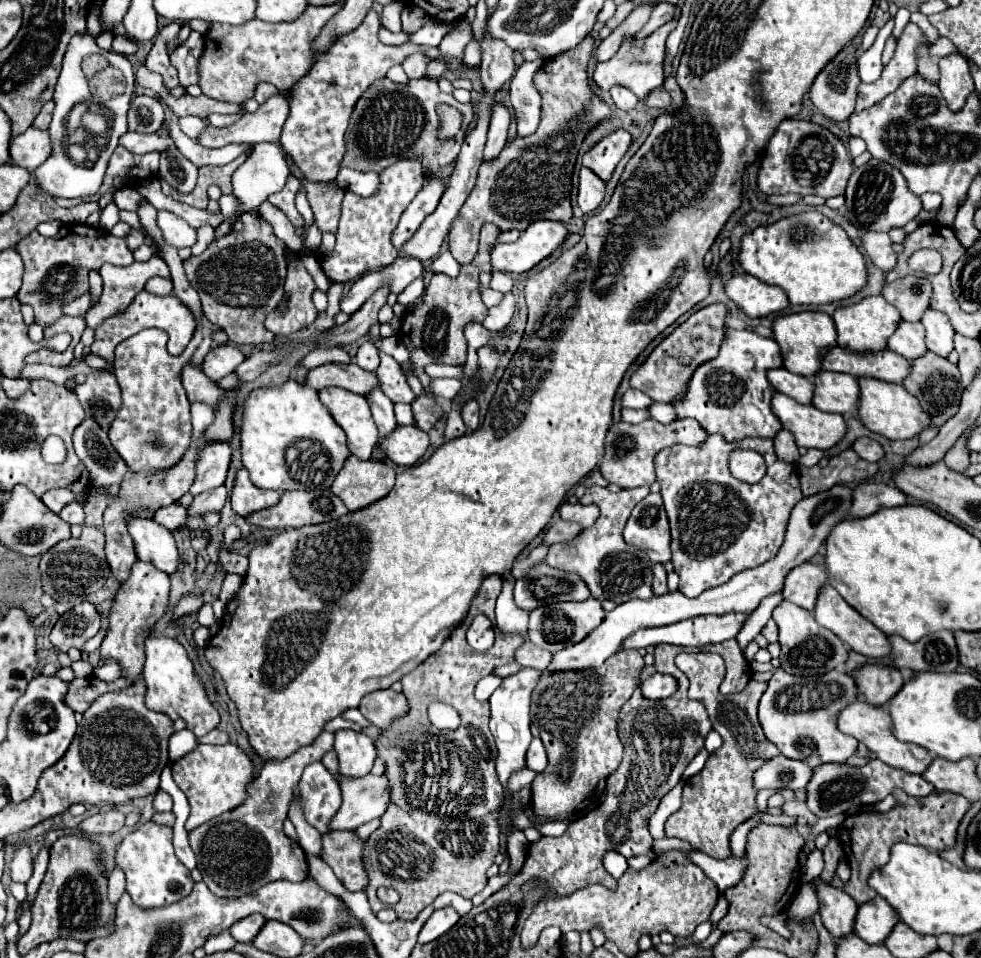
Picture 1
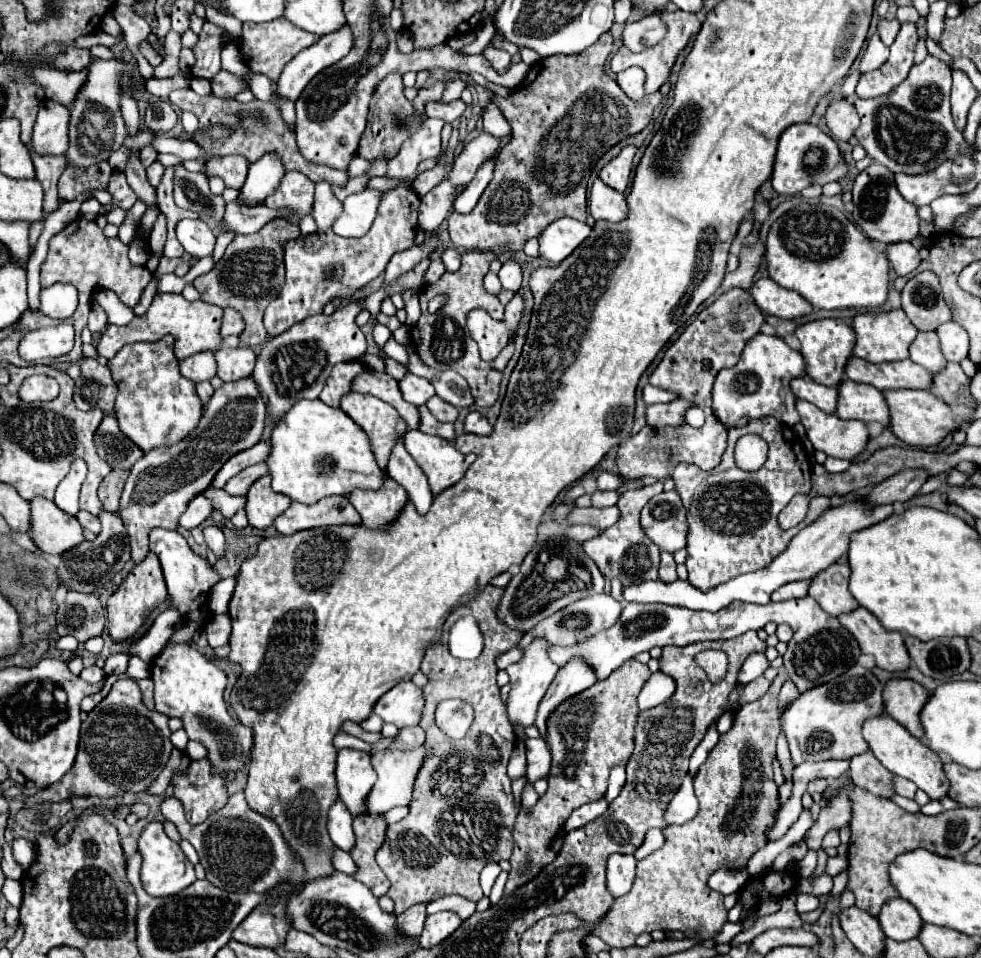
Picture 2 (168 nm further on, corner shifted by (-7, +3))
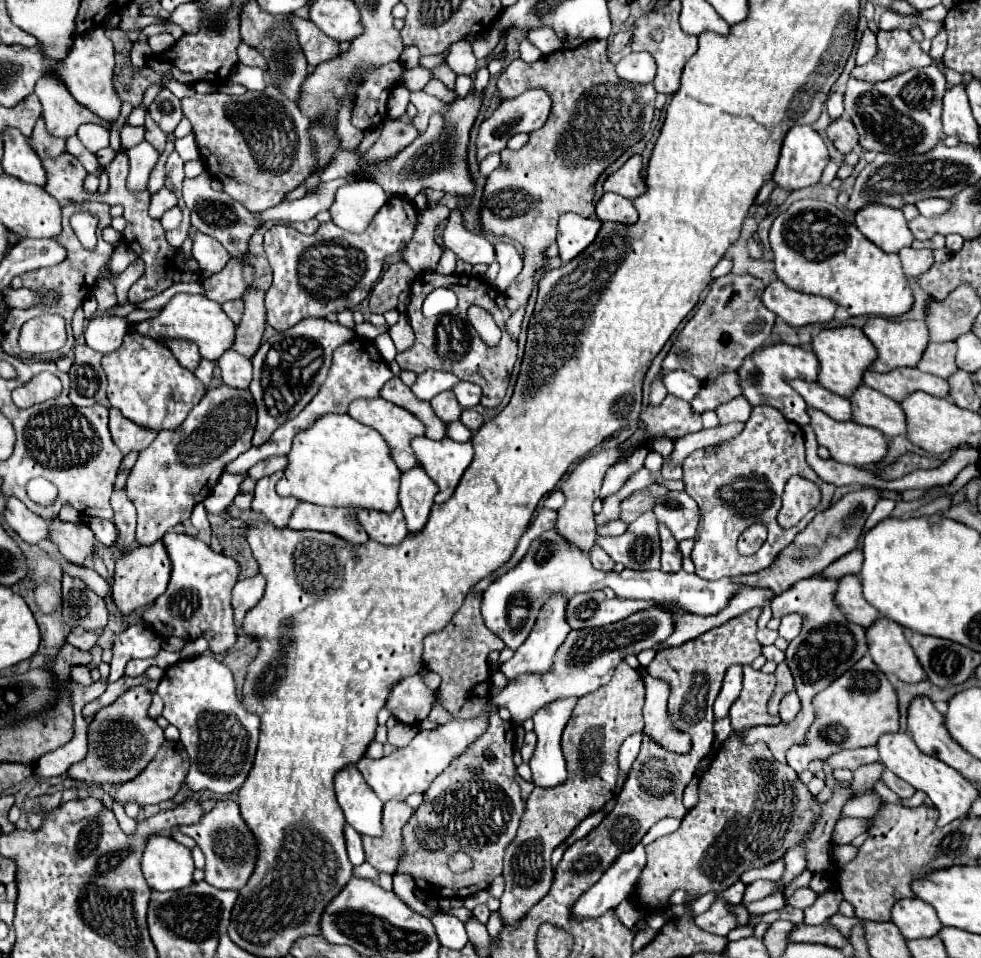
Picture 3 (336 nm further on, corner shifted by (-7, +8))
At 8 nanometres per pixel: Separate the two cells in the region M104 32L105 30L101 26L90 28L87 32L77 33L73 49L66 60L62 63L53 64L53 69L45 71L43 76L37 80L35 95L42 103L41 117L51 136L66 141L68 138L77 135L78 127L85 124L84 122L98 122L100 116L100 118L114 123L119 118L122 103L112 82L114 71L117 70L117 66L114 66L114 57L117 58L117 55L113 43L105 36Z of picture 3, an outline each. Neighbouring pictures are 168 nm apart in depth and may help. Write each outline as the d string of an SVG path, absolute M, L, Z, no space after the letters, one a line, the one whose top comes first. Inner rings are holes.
M101 26L90 28L87 32L77 33L70 55L62 63L53 64L53 69L55 75L66 83L70 95L78 104L91 110L94 115L114 123L119 118L122 108L119 94L114 90L112 82L114 71L117 70L117 66L114 66L114 57L117 58L117 55L113 43L104 32Z
M54 69L45 71L37 80L35 95L42 103L41 117L51 136L66 141L77 135L78 127L84 122L98 122L98 115L76 102Z

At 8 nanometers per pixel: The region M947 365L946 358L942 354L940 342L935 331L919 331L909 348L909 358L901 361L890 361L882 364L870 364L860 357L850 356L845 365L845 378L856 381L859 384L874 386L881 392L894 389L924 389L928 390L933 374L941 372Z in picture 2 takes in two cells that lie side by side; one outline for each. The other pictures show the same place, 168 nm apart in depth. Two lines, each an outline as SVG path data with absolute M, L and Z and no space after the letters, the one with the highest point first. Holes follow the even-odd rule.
M935 331L917 333L909 348L909 358L932 374L941 372L947 365Z
M850 356L845 365L845 378L859 384L872 385L881 392L894 389L928 390L932 377L932 373L910 358L870 364L860 357Z

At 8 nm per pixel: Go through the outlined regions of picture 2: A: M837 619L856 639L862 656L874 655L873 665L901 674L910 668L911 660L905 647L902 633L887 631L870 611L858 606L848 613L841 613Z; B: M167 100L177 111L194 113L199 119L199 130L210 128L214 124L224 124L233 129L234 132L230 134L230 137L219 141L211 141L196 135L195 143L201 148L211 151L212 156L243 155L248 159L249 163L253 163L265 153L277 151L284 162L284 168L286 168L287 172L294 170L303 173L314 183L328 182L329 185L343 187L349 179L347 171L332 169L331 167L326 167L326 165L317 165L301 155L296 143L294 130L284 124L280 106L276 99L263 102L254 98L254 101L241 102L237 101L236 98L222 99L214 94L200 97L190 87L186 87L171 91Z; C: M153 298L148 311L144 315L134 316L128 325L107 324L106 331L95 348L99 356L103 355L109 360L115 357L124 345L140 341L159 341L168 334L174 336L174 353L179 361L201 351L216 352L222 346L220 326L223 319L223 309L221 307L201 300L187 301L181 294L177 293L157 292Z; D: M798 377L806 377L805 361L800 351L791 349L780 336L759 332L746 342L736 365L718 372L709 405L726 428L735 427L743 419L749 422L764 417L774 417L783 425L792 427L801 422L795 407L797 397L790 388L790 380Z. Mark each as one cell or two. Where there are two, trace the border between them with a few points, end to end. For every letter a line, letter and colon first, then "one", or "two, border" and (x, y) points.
A: one
B: one
C: one
D: one

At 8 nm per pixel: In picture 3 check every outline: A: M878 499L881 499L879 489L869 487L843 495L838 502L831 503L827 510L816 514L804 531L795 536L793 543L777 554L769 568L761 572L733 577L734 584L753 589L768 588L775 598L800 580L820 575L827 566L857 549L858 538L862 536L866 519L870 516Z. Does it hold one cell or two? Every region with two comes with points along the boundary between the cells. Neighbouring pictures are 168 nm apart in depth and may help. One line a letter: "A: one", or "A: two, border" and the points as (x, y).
A: one

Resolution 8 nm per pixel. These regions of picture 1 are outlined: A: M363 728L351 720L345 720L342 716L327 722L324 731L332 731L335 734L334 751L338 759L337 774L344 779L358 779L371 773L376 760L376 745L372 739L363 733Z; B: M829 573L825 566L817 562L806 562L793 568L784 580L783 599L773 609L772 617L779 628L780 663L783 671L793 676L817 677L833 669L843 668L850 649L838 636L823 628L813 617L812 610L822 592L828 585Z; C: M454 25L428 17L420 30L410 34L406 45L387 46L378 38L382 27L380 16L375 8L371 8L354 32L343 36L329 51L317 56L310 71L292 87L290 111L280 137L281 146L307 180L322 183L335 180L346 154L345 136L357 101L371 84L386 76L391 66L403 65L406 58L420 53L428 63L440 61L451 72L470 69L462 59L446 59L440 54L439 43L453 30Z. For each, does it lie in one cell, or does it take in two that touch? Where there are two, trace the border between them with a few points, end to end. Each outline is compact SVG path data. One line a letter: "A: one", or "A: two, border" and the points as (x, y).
A: two, border (361, 731), (353, 728), (343, 728), (334, 732)
B: two, border (783, 599), (787, 599), (811, 611)
C: two, border (408, 43), (413, 42), (437, 47)

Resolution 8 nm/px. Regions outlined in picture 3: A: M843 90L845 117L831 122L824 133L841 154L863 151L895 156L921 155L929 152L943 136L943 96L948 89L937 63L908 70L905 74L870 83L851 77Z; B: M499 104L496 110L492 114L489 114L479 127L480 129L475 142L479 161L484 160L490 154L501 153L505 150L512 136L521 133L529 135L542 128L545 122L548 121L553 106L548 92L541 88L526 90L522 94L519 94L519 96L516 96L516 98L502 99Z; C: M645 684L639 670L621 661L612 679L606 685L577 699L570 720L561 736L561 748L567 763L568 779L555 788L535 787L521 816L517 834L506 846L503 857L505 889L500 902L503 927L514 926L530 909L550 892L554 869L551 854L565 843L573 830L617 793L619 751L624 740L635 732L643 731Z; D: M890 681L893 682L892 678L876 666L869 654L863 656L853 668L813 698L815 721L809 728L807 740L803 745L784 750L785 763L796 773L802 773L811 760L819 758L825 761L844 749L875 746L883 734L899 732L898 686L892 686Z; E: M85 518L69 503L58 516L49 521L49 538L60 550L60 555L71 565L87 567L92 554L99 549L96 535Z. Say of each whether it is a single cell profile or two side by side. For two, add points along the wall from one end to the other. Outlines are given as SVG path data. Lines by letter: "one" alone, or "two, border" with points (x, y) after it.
A: two, border (845, 117), (851, 122), (857, 133), (859, 147)
B: one
C: one
D: one
E: two, border (57, 518), (62, 521), (83, 521)

